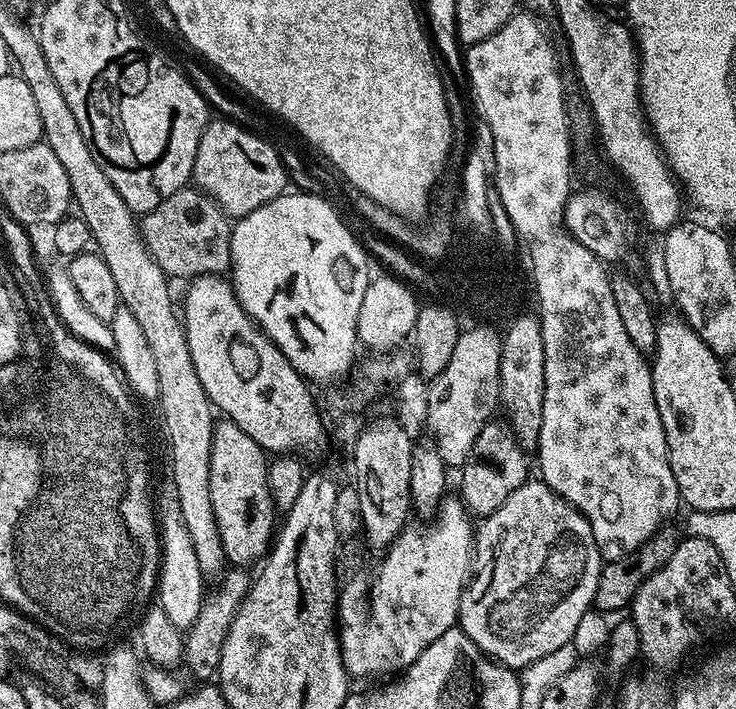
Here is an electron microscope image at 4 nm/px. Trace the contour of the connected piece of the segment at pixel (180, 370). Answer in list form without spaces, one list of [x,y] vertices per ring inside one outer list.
[[[36,52],[34,106],[38,106],[38,114],[42,118],[43,139],[50,144],[60,168],[68,175],[75,207],[90,226],[99,256],[104,259],[106,266],[110,266],[110,275],[114,278],[114,286],[118,286],[121,303],[128,312],[138,318],[138,326],[142,326],[146,342],[154,354],[158,370],[156,396],[158,401],[160,400],[160,412],[164,415],[168,448],[172,451],[172,484],[176,487],[177,498],[180,499],[178,516],[189,532],[194,553],[197,554],[198,566],[203,575],[210,578],[215,572],[223,573],[226,568],[224,546],[210,502],[214,406],[198,378],[198,370],[194,370],[185,328],[178,314],[172,310],[172,300],[168,294],[169,277],[165,276],[148,247],[144,245],[137,217],[122,202],[114,186],[110,186],[106,174],[94,162],[88,142],[80,133],[78,122],[68,108],[64,91],[58,86],[58,82],[54,82],[50,66],[46,58],[40,60],[40,54],[41,52]]]

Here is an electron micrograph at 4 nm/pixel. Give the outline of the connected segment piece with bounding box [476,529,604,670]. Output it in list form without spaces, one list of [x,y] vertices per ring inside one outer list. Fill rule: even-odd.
[[[588,529],[587,536],[584,548],[580,548],[580,572],[576,573],[572,586],[564,588],[564,592],[560,592],[560,596],[551,600],[547,607],[533,611],[529,620],[518,626],[517,632],[496,632],[496,628],[488,628],[488,624],[484,624],[484,632],[480,632],[483,641],[476,644],[482,652],[506,668],[523,670],[539,658],[544,658],[546,654],[552,654],[559,647],[571,643],[580,618],[594,603],[599,572],[604,563],[591,529]]]

